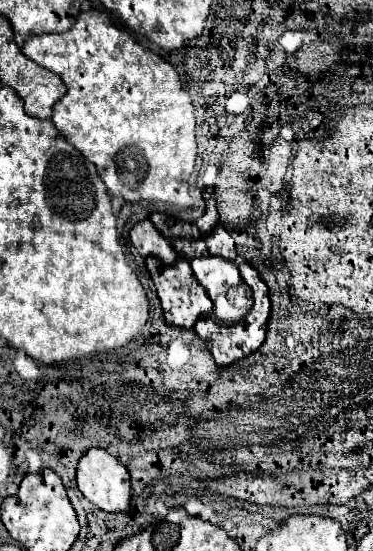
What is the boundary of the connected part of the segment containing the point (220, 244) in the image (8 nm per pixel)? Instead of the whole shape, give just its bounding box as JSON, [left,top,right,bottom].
[206,225,236,261]

